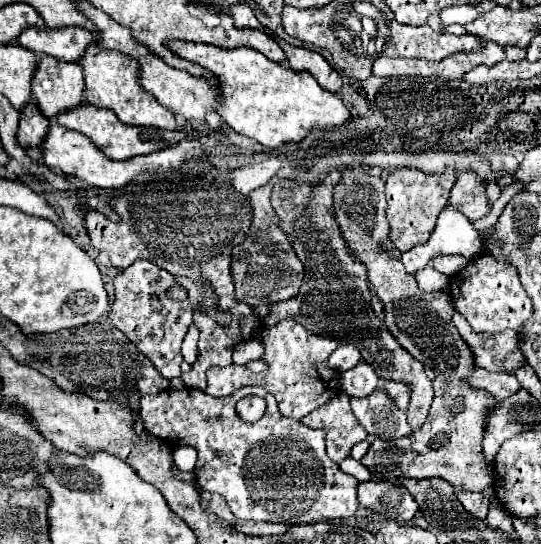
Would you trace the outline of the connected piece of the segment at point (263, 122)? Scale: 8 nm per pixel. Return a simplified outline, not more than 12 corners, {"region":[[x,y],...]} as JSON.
{"region":[[169,40],[217,76],[221,120],[271,150],[351,118],[253,48]]}

